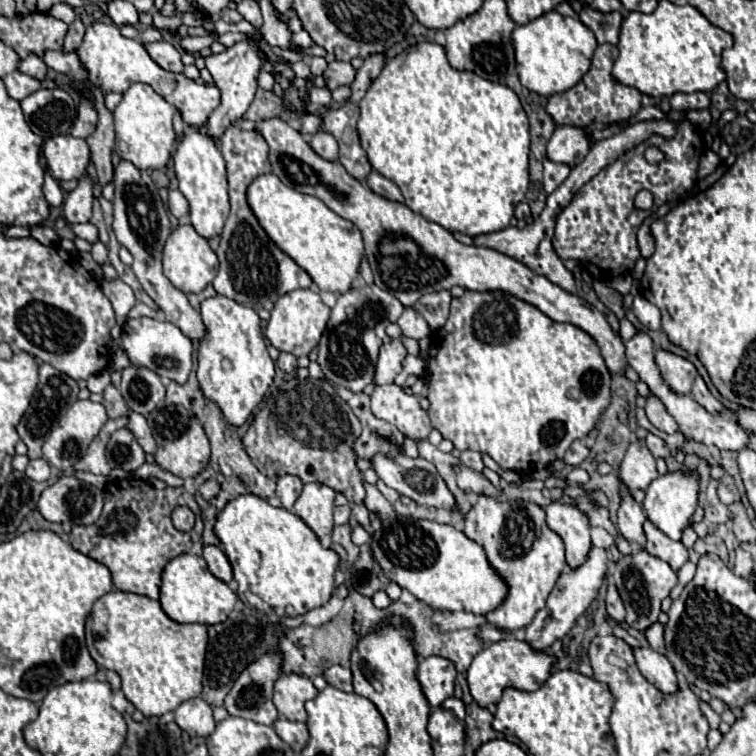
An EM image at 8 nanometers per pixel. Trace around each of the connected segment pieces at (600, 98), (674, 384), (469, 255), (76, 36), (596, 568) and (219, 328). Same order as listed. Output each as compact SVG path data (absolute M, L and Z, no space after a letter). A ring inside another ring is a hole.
M604 43L598 45L594 59L592 59L592 67L590 71L580 79L578 85L574 85L572 89L552 95L548 101L548 113L552 115L552 119L558 125L576 125L576 127L586 127L590 123L616 123L616 121L628 121L632 119L638 111L640 111L640 97L642 93L634 87L626 87L622 83L618 83L612 77L612 65L618 57L618 47Z
M662 347L656 349L656 365L664 377L664 381L678 393L678 395L686 395L690 393L692 389L692 383L694 383L694 377L698 375L696 367L684 359L684 357L678 357Z
M266 119L260 121L256 131L270 145L270 163L272 171L280 177L280 181L288 187L294 187L300 193L314 195L324 201L332 211L340 217L352 221L364 237L366 259L374 273L374 283L380 289L386 289L394 295L404 307L414 305L422 295L450 289L460 285L472 291L506 291L516 295L522 301L532 303L542 313L546 313L552 321L572 323L592 335L602 351L602 357L610 369L610 373L624 375L628 361L624 355L624 341L614 329L608 325L604 313L592 307L586 299L572 295L558 285L550 283L546 277L534 273L524 263L494 251L490 247L464 245L452 237L444 227L426 221L422 215L410 211L404 203L390 201L382 195L376 195L368 185L360 183L356 177L348 175L336 161L326 161L304 141L304 137L290 127L282 119Z
M74 21L72 25L68 25L68 33L66 33L66 37L64 37L62 51L64 51L64 53L76 51L76 47L78 47L78 45L82 43L82 39L84 39L84 31L86 31L86 27L84 27L84 23L80 23L80 21Z
M590 547L590 553L586 557L586 561L578 567L578 569L566 569L560 579L556 581L548 601L546 601L546 607L536 615L536 619L528 625L526 629L526 641L534 647L534 649L540 649L540 651L546 651L550 649L550 645L556 641L556 639L562 639L576 623L576 619L590 607L590 603L596 599L600 587L602 587L602 581L604 581L604 575L608 571L608 563L610 563L610 557L608 557L608 551L606 549L600 549L600 547Z
M228 297L204 299L200 315L206 323L206 337L198 349L198 381L208 399L216 401L230 425L242 425L262 401L274 379L274 363L262 339L260 317Z

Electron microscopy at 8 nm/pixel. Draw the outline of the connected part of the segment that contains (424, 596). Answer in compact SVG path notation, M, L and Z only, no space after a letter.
M386 519L370 541L372 555L400 587L408 589L416 599L440 611L468 611L486 615L494 611L508 595L504 577L490 565L482 545L470 541L452 525L412 519Z

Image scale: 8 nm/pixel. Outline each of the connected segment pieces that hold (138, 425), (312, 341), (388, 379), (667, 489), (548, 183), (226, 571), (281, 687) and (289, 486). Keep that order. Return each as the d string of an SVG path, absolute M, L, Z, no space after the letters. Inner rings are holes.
M130 413L128 419L130 419L128 429L134 433L136 441L142 445L142 449L144 449L146 453L152 453L152 455L154 455L156 441L154 441L154 437L152 437L152 433L150 433L150 427L148 427L144 415L140 415L140 413Z
M296 289L278 299L264 333L278 351L286 351L296 357L302 357L308 355L318 345L328 319L330 319L330 307L324 305L318 293L310 289Z
M392 339L390 345L382 345L380 357L376 363L376 383L378 385L386 385L394 381L394 377L402 371L404 355L406 355L406 349L398 339Z
M694 471L666 473L666 475L654 479L646 489L646 499L644 499L646 517L658 529L662 529L670 539L678 541L682 537L682 531L692 523L692 515L698 505L698 493L700 493L700 483L698 483L698 475Z
M546 157L544 159L544 189L546 189L546 193L552 193L568 177L568 173L570 173L568 165L558 165Z
M204 545L202 557L206 559L210 571L212 571L218 579L222 579L222 581L226 581L226 583L232 581L232 567L230 567L230 561L228 561L226 553L224 553L218 545Z
M280 675L274 687L274 705L280 715L284 715L288 721L306 721L306 709L304 703L308 699L314 699L318 695L316 687L310 679L302 675Z
M282 475L282 477L278 477L276 495L280 497L282 507L292 509L292 505L294 505L294 501L298 499L302 487L304 487L304 483L302 483L296 475Z

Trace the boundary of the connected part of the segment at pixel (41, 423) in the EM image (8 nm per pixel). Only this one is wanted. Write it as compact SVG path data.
M40 363L40 383L38 383L38 389L30 401L30 407L28 411L22 415L20 423L18 423L18 435L20 439L26 443L28 447L28 455L30 457L40 457L42 455L42 445L48 437L48 433L56 427L58 423L58 415L70 407L72 403L78 401L78 383L72 379L72 377L66 377L66 373L50 367L48 363Z

